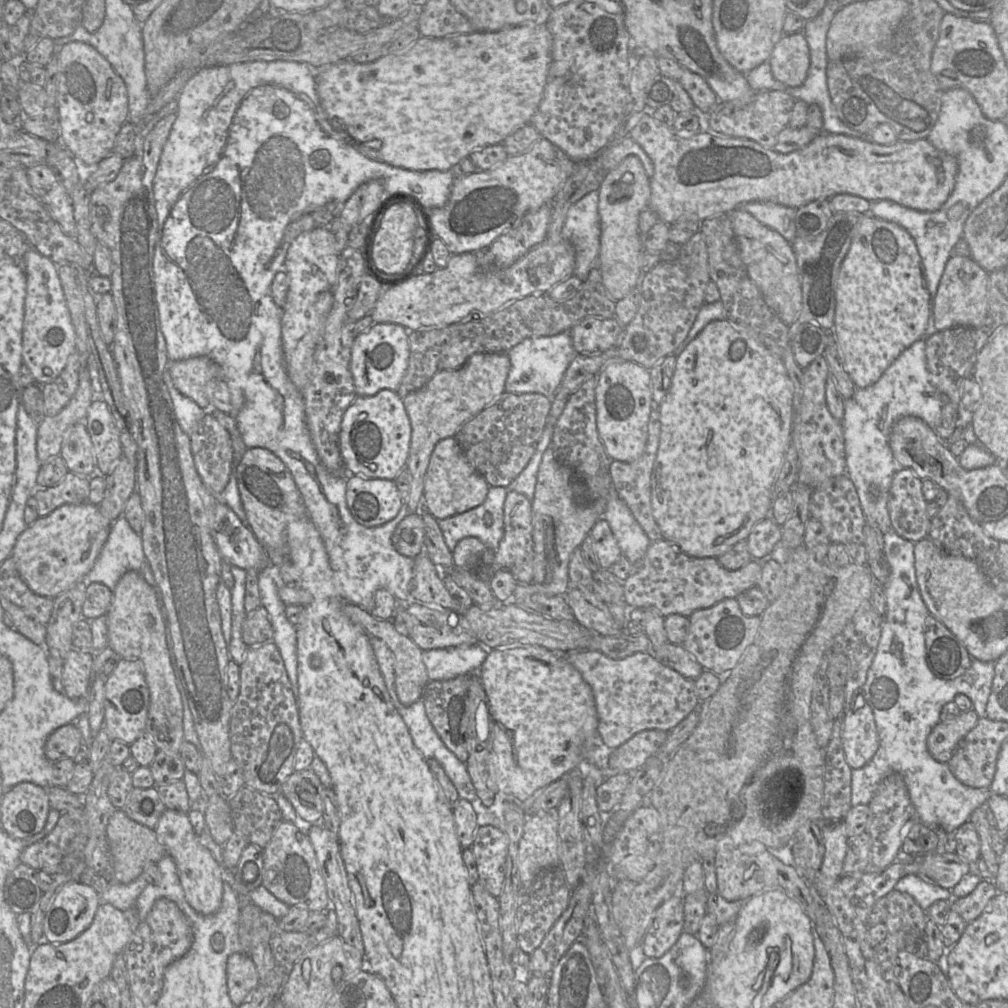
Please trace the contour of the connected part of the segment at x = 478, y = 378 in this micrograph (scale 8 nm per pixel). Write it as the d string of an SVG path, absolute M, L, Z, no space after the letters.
M506 352L477 353L472 355L462 367L440 371L419 390L402 397L412 428L406 464L406 469L411 475L411 488L406 502L410 513L420 513L425 477L436 444L445 438L455 437L467 421L505 392L510 368L511 363Z

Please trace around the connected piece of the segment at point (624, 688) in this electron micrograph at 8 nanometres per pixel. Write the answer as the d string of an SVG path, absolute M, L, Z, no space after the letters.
M583 650L567 653L565 658L591 687L597 712L597 732L607 749L614 750L636 733L659 729L666 732L677 726L700 703L694 681L665 666L648 652L637 652L624 659L611 659L600 651Z

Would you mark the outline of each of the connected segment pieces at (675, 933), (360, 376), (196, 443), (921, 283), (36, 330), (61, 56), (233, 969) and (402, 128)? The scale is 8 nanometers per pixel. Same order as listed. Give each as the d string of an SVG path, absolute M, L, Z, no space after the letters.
M677 892L655 911L642 941L646 958L662 957L684 932L684 895Z
M373 323L353 343L350 370L357 396L374 396L384 389L397 391L410 358L409 331L394 323Z
M206 413L189 436L195 468L208 490L219 496L233 468L231 435L211 413Z
M863 214L856 226L850 249L845 256L836 282L835 324L831 334L836 337L845 369L856 388L875 384L893 361L927 328L930 293L925 270L913 238L897 224Z
M29 248L24 255L26 273L26 295L24 298L24 317L22 324L22 361L31 372L37 385L54 381L67 364L68 357L76 351L76 334L71 321L57 265L41 255L36 249Z
M74 41L57 46L58 90L56 107L60 142L74 158L96 166L112 153L115 138L128 119L128 93L123 79L91 45Z
M233 953L226 964L228 994L235 1006L241 1005L259 985L256 965L247 953Z
M544 22L526 23L495 32L475 31L443 38L420 36L403 53L397 55L385 53L380 59L372 63L359 64L347 59L320 66L319 73L315 76L316 89L321 107L330 122L366 155L390 165L407 169L452 170L457 168L459 162L468 157L474 150L502 143L507 136L530 123L542 99L546 85L551 63L552 42L552 35Z

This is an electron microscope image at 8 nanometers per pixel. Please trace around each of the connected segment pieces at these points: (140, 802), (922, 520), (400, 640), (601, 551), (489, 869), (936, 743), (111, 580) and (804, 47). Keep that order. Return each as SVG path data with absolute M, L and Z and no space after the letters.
M133 787L121 809L131 820L154 830L167 808L160 800L156 787Z
M899 468L895 473L889 490L887 509L895 532L914 543L927 537L930 520L927 514L927 501L922 493L922 479L909 468Z
M341 603L342 613L354 624L361 626L368 635L385 642L394 655L395 690L399 701L409 706L421 698L429 681L427 671L422 659L422 650L411 640L396 629L391 619L380 620L373 617L368 611L350 603Z
M599 518L591 529L590 535L593 539L594 552L601 567L609 570L622 552L608 522Z
M478 826L471 849L479 875L478 882L498 898L505 881L507 834L494 826Z
M972 709L958 716L939 721L927 737L927 749L938 762L947 763L959 742L978 722L978 715Z
M121 515L112 523L98 558L82 581L85 586L101 583L113 591L126 572L139 572L145 561L141 535L137 534Z
M803 32L784 34L769 59L774 78L789 87L800 87L810 67L810 51Z

